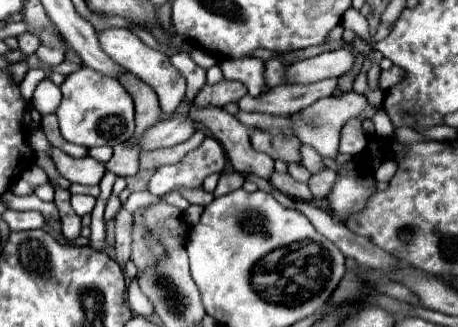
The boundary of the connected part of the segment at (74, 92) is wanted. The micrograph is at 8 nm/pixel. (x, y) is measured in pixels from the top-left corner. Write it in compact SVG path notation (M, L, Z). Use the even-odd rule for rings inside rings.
M80 67L62 83L62 103L56 117L60 123L60 133L66 141L88 149L100 145L114 147L128 141L134 133L134 99L118 79L110 79L98 71Z

